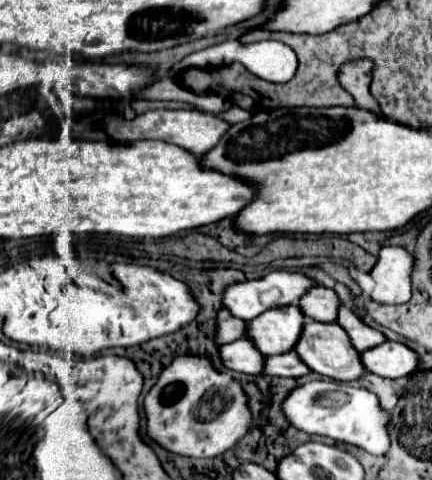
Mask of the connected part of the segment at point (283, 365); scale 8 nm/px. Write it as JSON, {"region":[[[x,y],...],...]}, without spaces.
{"region":[[[285,352],[281,356],[271,356],[265,362],[265,374],[281,378],[301,378],[309,374],[311,368],[299,358],[297,352]]]}

